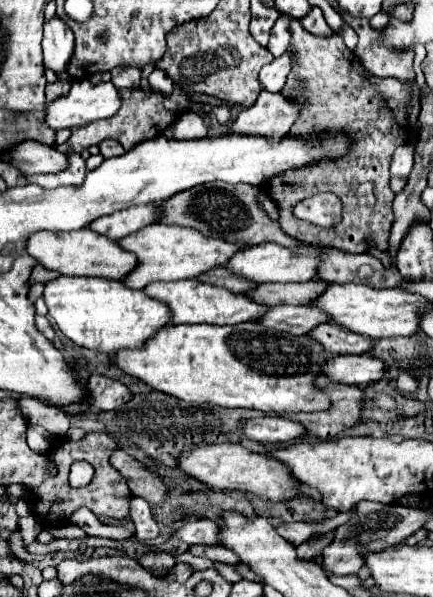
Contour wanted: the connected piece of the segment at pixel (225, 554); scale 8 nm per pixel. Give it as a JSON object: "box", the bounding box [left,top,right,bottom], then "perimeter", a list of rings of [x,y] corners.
{"box":[189,545,239,565],"perimeter":[[[193,545],[189,549],[193,555],[199,557],[207,557],[211,561],[217,563],[227,563],[227,565],[239,565],[239,557],[235,557],[235,553],[231,553],[231,549],[225,549],[223,545],[215,545],[215,547],[203,547],[203,545]]]}

